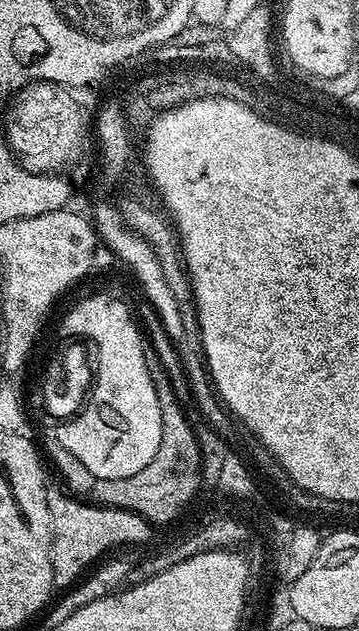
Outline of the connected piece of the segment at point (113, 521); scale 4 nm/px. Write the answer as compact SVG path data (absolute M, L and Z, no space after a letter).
M50 487L46 491L50 504L50 558L54 583L59 590L69 590L87 570L97 566L109 554L106 553L109 549L118 549L121 545L142 545L149 539L152 526L140 515L87 503L59 489Z

